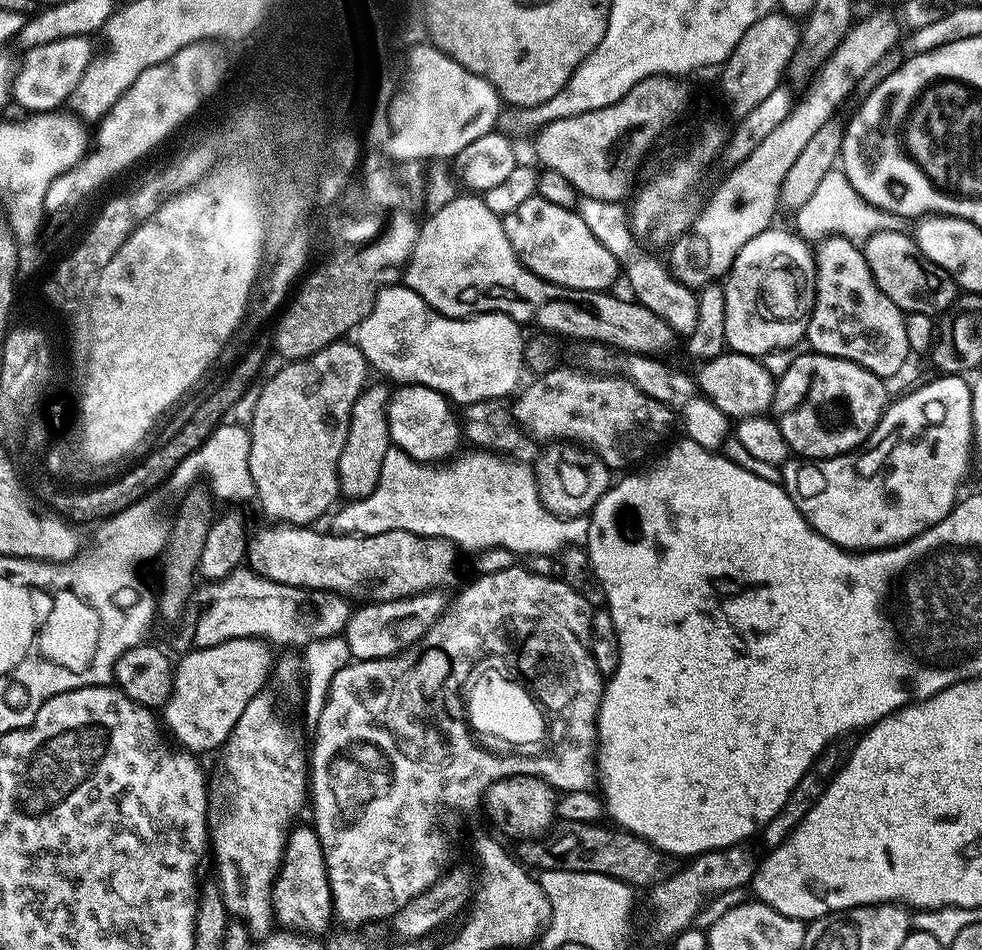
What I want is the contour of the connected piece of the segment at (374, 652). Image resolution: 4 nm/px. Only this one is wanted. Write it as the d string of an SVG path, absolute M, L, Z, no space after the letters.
M433 590L430 592L420 592L416 596L407 596L406 598L398 598L397 600L378 600L375 602L368 602L368 605L365 608L360 608L351 613L348 617L348 625L344 628L342 633L342 640L345 640L348 643L348 648L352 651L350 654L352 660L381 660L382 658L386 658L387 656L399 656L411 649L413 646L419 645L420 640L423 636L425 636L428 631L433 628L433 626L440 621L441 616L444 615L446 609L449 607L450 600L444 597L445 593L440 590Z

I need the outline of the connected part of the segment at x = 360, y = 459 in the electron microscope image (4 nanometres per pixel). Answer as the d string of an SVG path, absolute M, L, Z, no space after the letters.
M369 383L354 402L351 410L350 430L347 432L346 446L339 458L340 493L348 500L368 497L377 488L381 477L382 462L392 447L389 434L388 408L391 389L389 385Z

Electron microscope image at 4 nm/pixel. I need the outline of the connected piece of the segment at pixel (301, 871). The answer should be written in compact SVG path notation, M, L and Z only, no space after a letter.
M296 826L289 831L284 857L280 863L280 873L272 883L272 914L279 923L280 920L284 923L281 925L285 929L320 934L327 929L324 927L334 920L332 891L320 839L315 827L307 827Z

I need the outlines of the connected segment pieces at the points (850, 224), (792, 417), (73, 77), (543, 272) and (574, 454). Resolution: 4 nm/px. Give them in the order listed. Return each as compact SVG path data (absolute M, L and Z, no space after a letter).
M840 166L831 168L823 176L822 182L818 182L818 187L810 197L810 202L795 209L794 216L795 231L809 242L819 242L830 236L844 236L848 240L863 242L878 232L895 232L902 224L901 217L866 202L866 198L862 198L862 194L858 194L854 186L850 186L844 169Z
M815 352L799 353L794 362L777 379L772 397L771 413L775 418L788 449L801 459L826 460L830 457L847 455L859 449L884 415L890 402L887 383L854 361Z
M71 36L58 42L46 42L46 46L34 46L23 53L24 62L19 63L12 80L11 99L25 108L25 113L54 112L67 105L72 91L82 82L82 74L92 65L93 41L87 36Z
M535 195L526 198L518 210L503 217L503 222L510 246L514 246L522 263L543 280L563 288L595 292L598 286L612 286L608 284L621 279L619 262L594 238L589 227L572 208L554 206L554 202L546 202L546 198Z
M552 442L545 448L548 449L534 463L541 502L555 516L588 516L613 483L614 476L608 465L591 448L576 442Z

